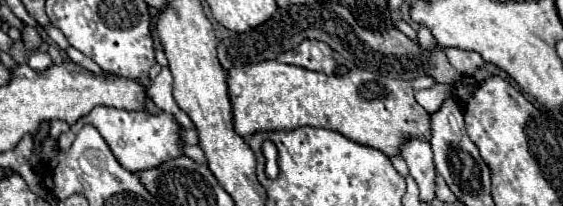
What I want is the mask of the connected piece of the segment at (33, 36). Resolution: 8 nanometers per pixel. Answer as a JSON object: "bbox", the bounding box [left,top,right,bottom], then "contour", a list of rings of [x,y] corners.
{"bbox":[21,25,41,51],"contour":[[[25,25],[25,29],[21,31],[21,35],[23,35],[23,43],[25,43],[25,47],[29,49],[29,51],[35,51],[35,49],[39,49],[41,47],[41,35],[39,35],[39,31],[35,29],[35,27],[27,27]]]}

